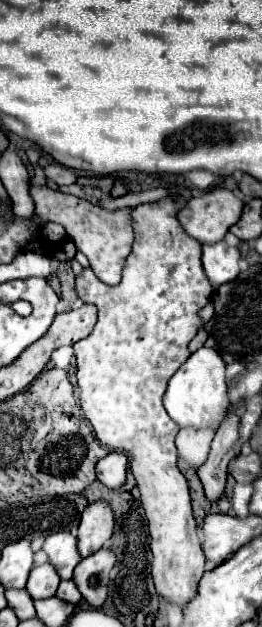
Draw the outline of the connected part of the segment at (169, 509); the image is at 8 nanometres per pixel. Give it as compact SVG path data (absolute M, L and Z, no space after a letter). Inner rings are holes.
M169 197L155 203L137 205L131 211L131 227L135 233L135 241L123 267L123 277L119 285L106 285L95 277L95 273L89 267L75 277L75 289L79 299L83 303L93 303L97 307L99 319L93 331L85 339L77 341L73 349L77 355L77 385L85 417L93 425L101 445L107 445L111 451L121 451L129 457L129 469L137 481L141 493L141 507L145 509L145 517L149 523L153 553L151 575L155 581L155 589L165 599L177 605L185 605L197 593L199 579L205 573L205 555L201 549L197 523L191 513L189 487L183 473L177 469L175 435L179 427L167 415L161 399L169 377L191 355L187 345L203 325L197 313L211 301L213 287L201 267L201 245L181 229L175 213L177 207ZM87 281L95 283L95 299L91 299L91 287Z

